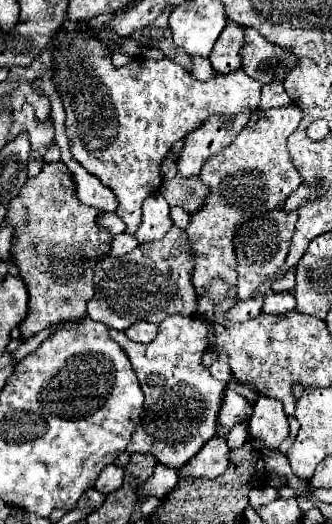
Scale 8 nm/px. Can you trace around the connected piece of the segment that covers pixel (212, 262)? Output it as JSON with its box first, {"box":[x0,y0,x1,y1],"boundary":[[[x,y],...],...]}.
{"box":[186,104,302,324],"boundary":[[[296,104],[272,110],[256,110],[252,112],[248,124],[242,128],[240,136],[236,136],[236,140],[228,148],[206,160],[202,166],[200,180],[210,188],[210,192],[208,198],[204,198],[204,204],[190,216],[186,234],[190,242],[190,252],[194,256],[192,284],[202,290],[214,276],[220,276],[232,286],[228,292],[228,300],[222,302],[216,310],[214,320],[220,324],[222,312],[226,312],[228,308],[232,308],[232,304],[238,302],[238,274],[234,250],[234,238],[238,228],[246,224],[246,220],[250,220],[252,216],[282,208],[286,198],[300,186],[300,174],[296,172],[286,150],[286,140],[298,128],[300,118],[302,112],[300,108],[296,108]]]}

